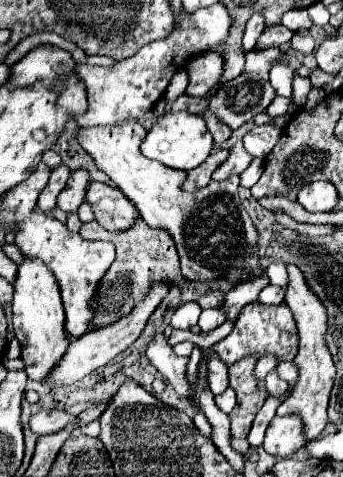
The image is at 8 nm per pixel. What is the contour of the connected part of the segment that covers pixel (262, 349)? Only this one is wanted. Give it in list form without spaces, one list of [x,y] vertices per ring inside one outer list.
[[[250,303],[242,309],[242,313],[236,319],[236,325],[228,337],[218,341],[214,347],[204,349],[198,365],[198,383],[208,389],[208,351],[214,351],[220,361],[230,367],[232,363],[248,357],[248,355],[276,355],[278,361],[292,361],[298,351],[298,331],[294,317],[286,305],[262,305],[262,303]]]

